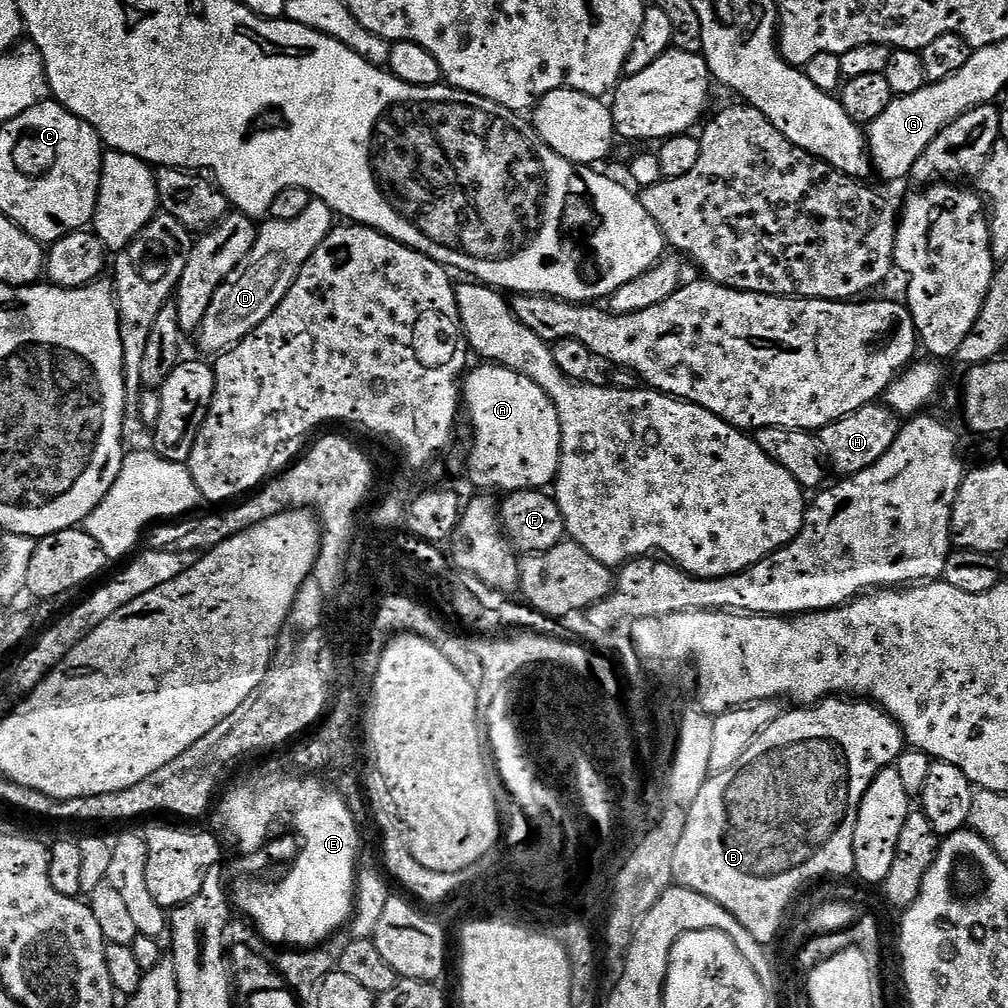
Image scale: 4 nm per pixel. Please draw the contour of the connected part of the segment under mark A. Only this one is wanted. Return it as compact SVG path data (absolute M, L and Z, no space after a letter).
M484 362L479 366L481 368L474 369L475 367L473 367L462 380L462 404L466 409L466 416L468 412L469 422L472 423L472 453L467 453L466 456L466 473L468 472L469 478L480 487L477 489L495 490L497 493L501 492L500 494L517 492L523 488L547 489L555 481L556 472L560 469L560 419L554 402L544 393L542 386L538 386L533 380L526 378L520 372L515 372L495 362Z

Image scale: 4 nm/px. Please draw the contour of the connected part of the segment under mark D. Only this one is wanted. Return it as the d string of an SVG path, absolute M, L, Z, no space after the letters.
M315 198L298 218L265 219L259 225L250 254L224 279L222 286L218 286L214 302L210 304L210 310L206 312L206 318L198 329L201 346L211 354L227 352L258 326L262 326L262 322L266 322L266 318L274 314L282 298L286 298L302 266L332 233L333 227L334 213L331 206L326 201Z

